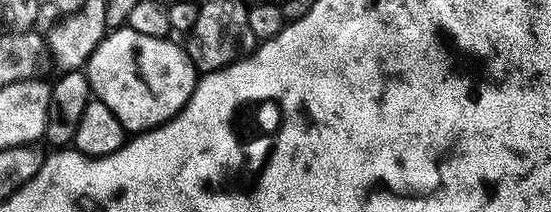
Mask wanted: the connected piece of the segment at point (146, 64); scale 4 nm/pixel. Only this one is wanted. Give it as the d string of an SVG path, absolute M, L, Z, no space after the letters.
M122 26L112 29L89 56L87 75L92 95L103 101L111 114L115 114L126 133L149 132L160 124L166 124L191 98L193 87L199 79L197 67L191 62L188 51L171 41L169 38L147 38L147 34L135 34L135 30Z

